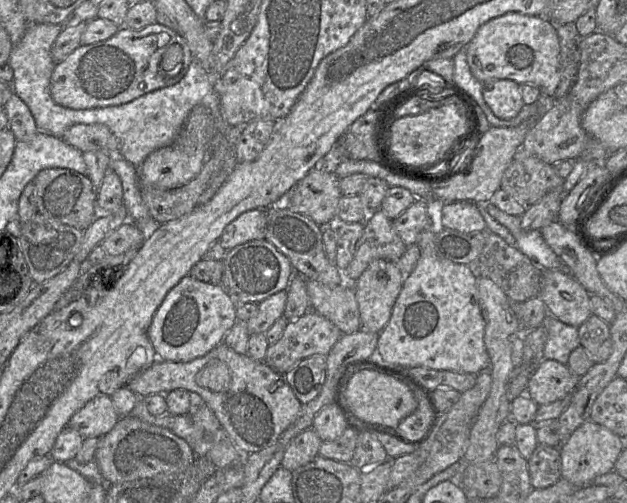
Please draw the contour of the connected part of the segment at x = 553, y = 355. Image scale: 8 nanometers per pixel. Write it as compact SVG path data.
M547 315L542 323L547 331L544 359L556 360L567 365L571 352L580 346L578 328L567 325Z

